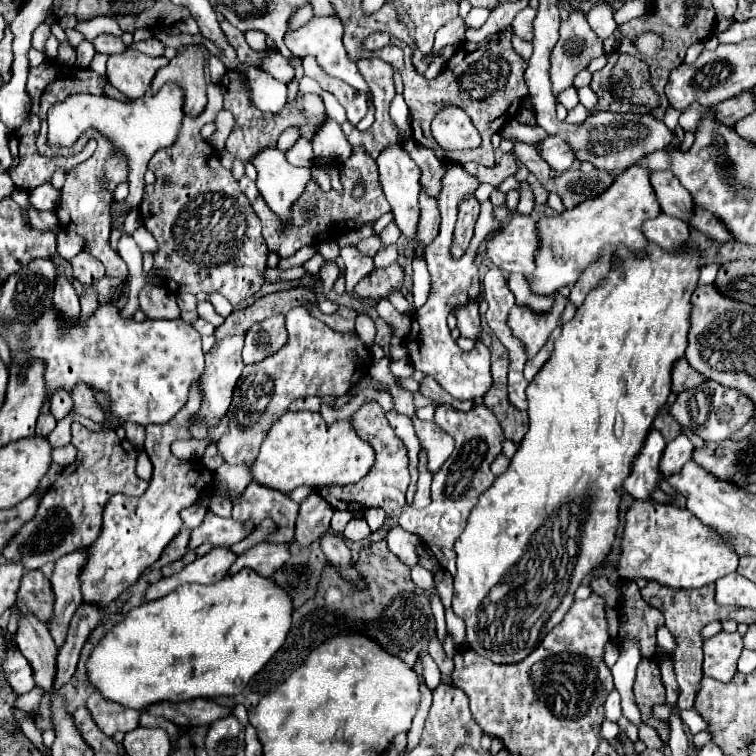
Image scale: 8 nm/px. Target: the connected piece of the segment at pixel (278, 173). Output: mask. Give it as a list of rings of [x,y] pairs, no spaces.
[[[265,148],[251,158],[257,168],[257,188],[267,206],[281,218],[281,228],[289,220],[293,202],[303,192],[311,178],[309,168],[297,168],[285,160],[285,154],[275,148]]]

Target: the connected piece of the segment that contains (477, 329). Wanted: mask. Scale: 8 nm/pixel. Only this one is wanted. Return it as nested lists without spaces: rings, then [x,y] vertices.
[[[469,302],[465,308],[457,312],[457,328],[463,338],[471,338],[473,342],[481,340],[481,318],[479,318],[479,306],[477,302]]]

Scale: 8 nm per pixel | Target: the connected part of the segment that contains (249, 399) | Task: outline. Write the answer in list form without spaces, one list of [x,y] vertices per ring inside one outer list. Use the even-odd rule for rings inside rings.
[[[305,308],[287,312],[289,342],[265,362],[245,366],[229,406],[229,432],[217,442],[227,464],[255,462],[269,428],[287,412],[287,406],[305,396],[343,396],[369,372],[371,354],[357,332],[337,332],[313,318]]]

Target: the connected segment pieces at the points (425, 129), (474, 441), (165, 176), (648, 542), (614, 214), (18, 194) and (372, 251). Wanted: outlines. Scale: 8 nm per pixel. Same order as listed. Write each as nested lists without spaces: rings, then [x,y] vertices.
[[[511,26],[491,34],[489,38],[485,38],[483,42],[461,42],[455,56],[451,58],[451,62],[445,64],[443,72],[433,78],[433,80],[425,80],[423,76],[419,76],[411,64],[411,50],[403,44],[403,41],[397,40],[385,33],[374,33],[365,38],[363,48],[365,50],[375,50],[385,45],[394,45],[401,47],[404,51],[404,66],[401,71],[401,80],[403,82],[403,98],[405,104],[411,110],[411,128],[413,128],[413,138],[431,148],[437,150],[437,144],[433,142],[429,124],[433,120],[435,114],[435,106],[443,104],[455,104],[455,106],[463,106],[467,110],[467,116],[471,118],[474,126],[479,130],[483,142],[481,146],[473,150],[463,150],[459,152],[445,152],[445,158],[451,162],[465,164],[470,161],[478,164],[485,164],[489,168],[495,166],[493,160],[493,146],[491,146],[491,136],[497,134],[503,124],[507,124],[509,120],[513,120],[523,104],[521,98],[525,98],[525,82],[523,82],[523,72],[527,62],[513,50],[511,46]]]
[[[441,404],[435,410],[433,422],[439,426],[439,430],[453,436],[455,450],[447,458],[447,462],[441,466],[441,470],[433,474],[431,504],[423,510],[417,510],[417,508],[405,504],[399,524],[405,530],[409,530],[411,534],[417,534],[429,546],[429,550],[437,556],[441,568],[447,570],[451,576],[455,576],[453,542],[463,532],[467,516],[469,516],[471,508],[477,504],[477,498],[495,480],[495,476],[489,470],[489,464],[501,452],[501,444],[503,444],[505,436],[503,436],[503,428],[499,426],[497,418],[485,404],[475,404],[469,412],[459,412],[449,404]]]
[[[209,84],[207,88],[209,102],[201,116],[183,118],[181,130],[173,146],[157,150],[149,160],[149,170],[155,174],[155,182],[145,186],[145,196],[139,206],[141,220],[145,228],[159,242],[157,252],[153,254],[153,274],[161,278],[163,286],[173,294],[199,294],[199,292],[221,292],[233,306],[253,296],[263,284],[263,270],[267,264],[267,246],[261,236],[261,222],[255,210],[249,206],[245,194],[241,194],[237,180],[229,170],[219,164],[219,152],[201,138],[199,130],[203,124],[213,122],[221,110],[221,88]]]
[[[635,500],[625,518],[623,554],[617,568],[621,578],[647,578],[673,588],[701,588],[737,570],[739,556],[731,542],[695,518],[687,508]]]
[[[631,166],[619,174],[601,196],[585,200],[563,214],[541,218],[541,250],[537,254],[537,270],[527,276],[531,290],[537,294],[553,294],[561,286],[573,286],[581,272],[601,258],[605,246],[611,246],[613,250],[617,250],[617,246],[625,246],[629,252],[645,258],[649,242],[643,234],[643,224],[645,220],[657,218],[659,212],[661,208],[649,180],[649,170],[643,166]]]
[[[15,188],[15,190],[13,190],[13,194],[11,194],[11,198],[13,198],[13,200],[15,200],[19,206],[21,206],[23,215],[25,216],[25,222],[30,225],[29,216],[27,214],[28,192],[21,190],[21,188]]]
[[[371,236],[371,238],[361,240],[361,242],[357,244],[357,248],[359,248],[363,254],[367,254],[367,256],[375,256],[375,254],[379,252],[379,248],[381,248],[379,236]]]

